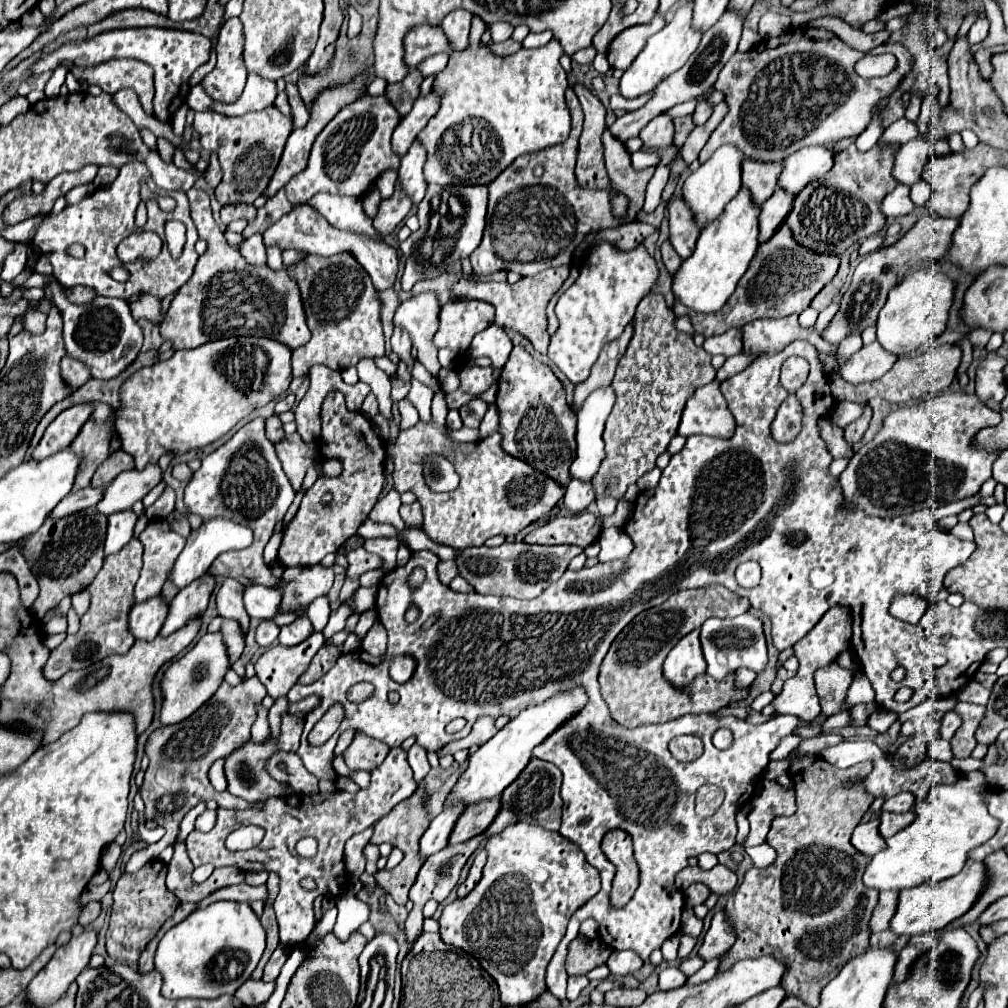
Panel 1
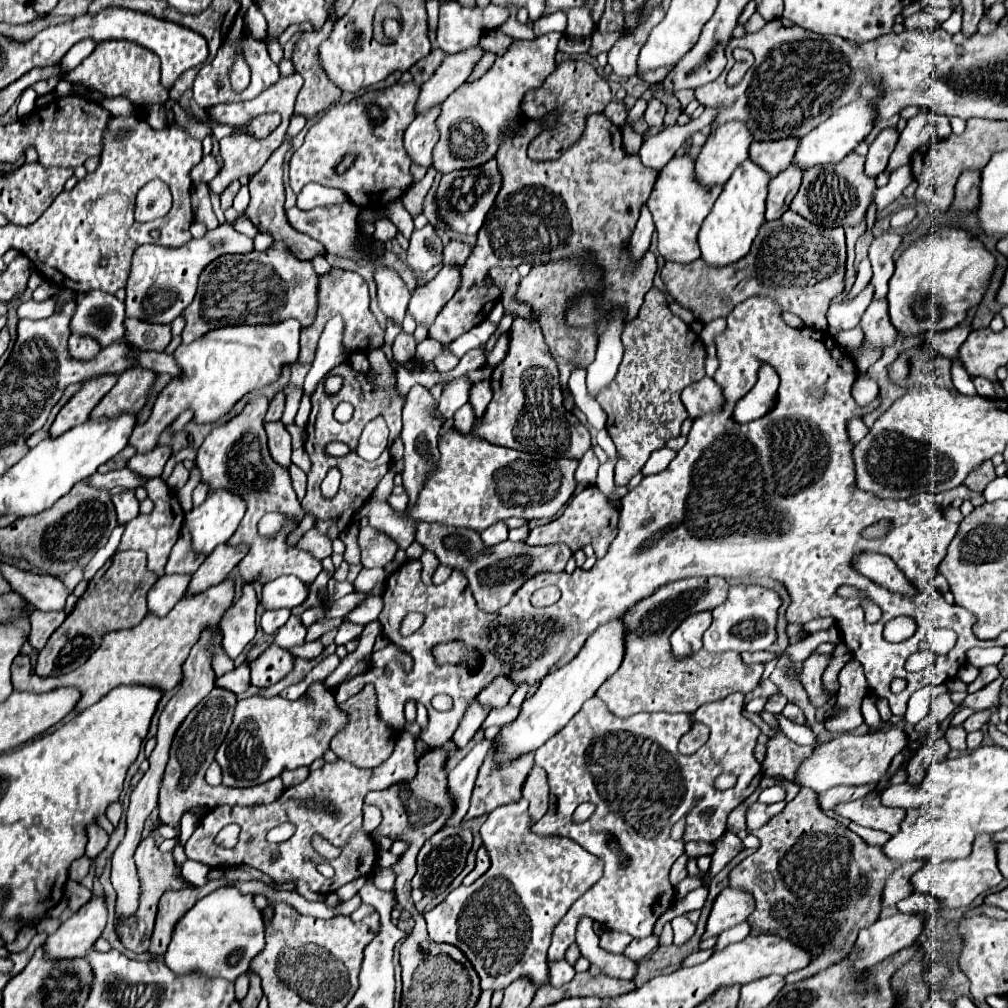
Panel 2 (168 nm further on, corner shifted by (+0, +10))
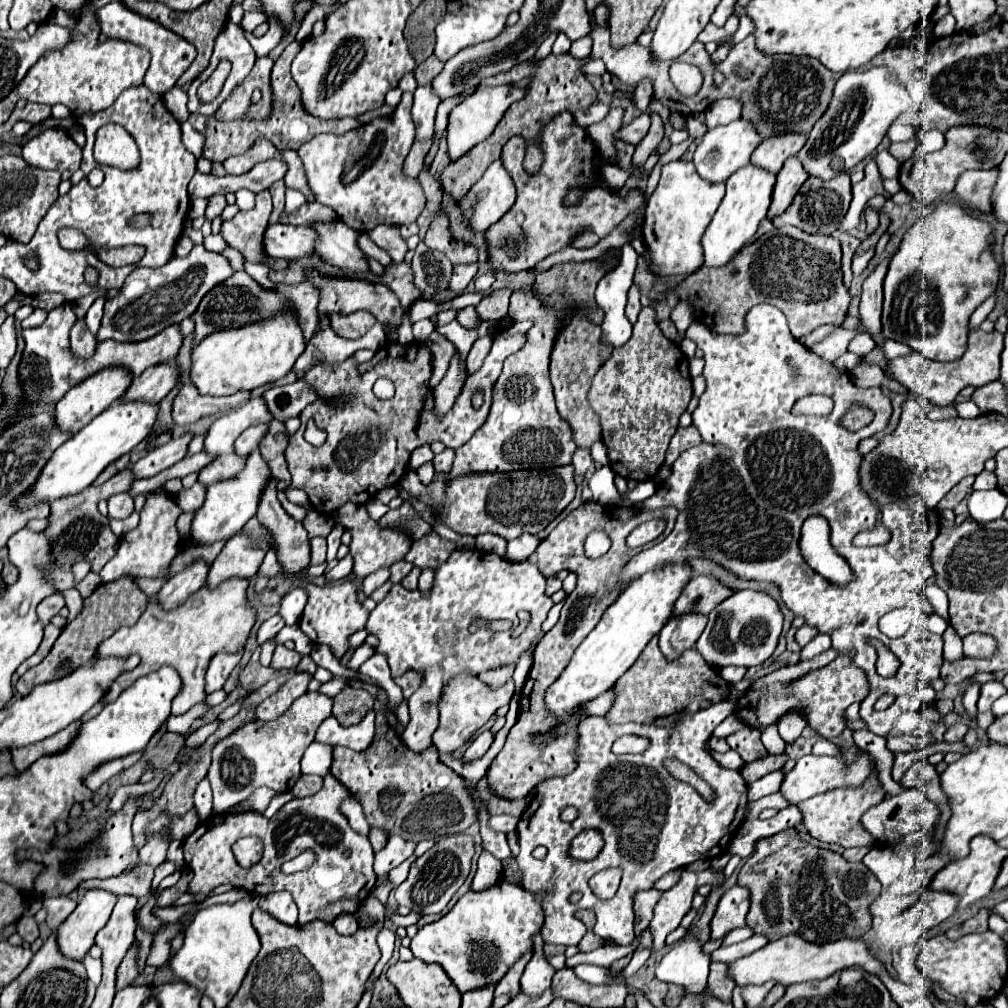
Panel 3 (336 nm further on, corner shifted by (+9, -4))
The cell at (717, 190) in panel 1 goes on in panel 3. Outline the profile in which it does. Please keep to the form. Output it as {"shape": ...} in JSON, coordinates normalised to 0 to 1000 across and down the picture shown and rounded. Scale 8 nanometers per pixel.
{"shape":[[[731,118],[731,120],[727,120],[727,122],[719,124],[719,126],[709,126],[709,128],[701,130],[697,140],[689,148],[688,162],[691,166],[693,176],[697,176],[703,182],[717,182],[731,168],[735,168],[735,166],[739,166],[743,162],[745,152],[749,150],[749,146],[753,142],[755,142],[755,138],[751,138],[751,132],[747,130],[745,122],[739,120],[739,118]]]}

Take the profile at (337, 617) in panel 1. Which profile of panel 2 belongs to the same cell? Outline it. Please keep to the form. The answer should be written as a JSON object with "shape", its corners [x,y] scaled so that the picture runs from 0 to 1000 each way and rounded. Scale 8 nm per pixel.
{"shape":[[[371,563],[371,564],[359,564],[357,566],[357,570],[355,570],[355,574],[351,576],[351,580],[353,580],[353,586],[357,586],[357,588],[361,588],[361,586],[367,586],[375,576],[379,576],[383,572],[383,568],[381,568],[381,564],[379,563]]]}

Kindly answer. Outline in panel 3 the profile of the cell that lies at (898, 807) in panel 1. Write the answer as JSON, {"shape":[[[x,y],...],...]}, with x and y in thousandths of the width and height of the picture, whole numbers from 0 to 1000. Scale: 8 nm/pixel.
{"shape":[[[900,783],[896,787],[892,787],[890,791],[880,791],[876,793],[872,799],[864,801],[856,811],[854,816],[858,818],[858,822],[870,832],[870,838],[874,840],[884,840],[886,836],[890,836],[898,826],[904,824],[916,824],[918,830],[926,828],[928,816],[932,811],[932,803],[928,797],[924,797],[916,785],[912,783]]]}

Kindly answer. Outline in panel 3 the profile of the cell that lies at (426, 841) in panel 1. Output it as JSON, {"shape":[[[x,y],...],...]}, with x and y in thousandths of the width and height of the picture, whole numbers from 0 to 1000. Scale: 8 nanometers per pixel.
{"shape":[[[479,725],[479,727],[475,727],[475,729],[469,733],[469,737],[463,741],[463,745],[459,747],[457,755],[459,755],[459,757],[467,757],[467,755],[477,753],[477,751],[483,747],[483,743],[487,741],[489,733],[491,733],[491,729],[489,729],[487,725]]]}

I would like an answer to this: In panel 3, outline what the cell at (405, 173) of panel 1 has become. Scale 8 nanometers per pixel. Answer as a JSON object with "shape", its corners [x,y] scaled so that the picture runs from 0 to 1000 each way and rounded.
{"shape":[[[426,84],[414,86],[412,102],[410,102],[410,122],[414,126],[412,140],[424,140],[430,136],[430,120],[432,120],[434,104],[436,98]]]}

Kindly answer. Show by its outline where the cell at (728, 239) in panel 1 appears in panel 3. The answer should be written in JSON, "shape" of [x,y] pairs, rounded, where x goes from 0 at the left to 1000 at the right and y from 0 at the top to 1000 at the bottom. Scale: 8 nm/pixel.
{"shape":[[[739,164],[721,178],[721,191],[695,237],[699,265],[705,267],[719,265],[731,251],[735,251],[739,241],[743,241],[743,237],[751,231],[753,219],[761,213],[767,184],[769,184],[769,174],[749,164]]]}

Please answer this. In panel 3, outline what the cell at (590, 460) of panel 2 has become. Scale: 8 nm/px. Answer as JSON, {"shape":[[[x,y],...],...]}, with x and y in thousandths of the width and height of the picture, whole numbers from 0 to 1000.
{"shape":[[[572,445],[568,451],[568,463],[572,471],[580,471],[580,467],[584,465],[584,461],[588,459],[584,445]]]}

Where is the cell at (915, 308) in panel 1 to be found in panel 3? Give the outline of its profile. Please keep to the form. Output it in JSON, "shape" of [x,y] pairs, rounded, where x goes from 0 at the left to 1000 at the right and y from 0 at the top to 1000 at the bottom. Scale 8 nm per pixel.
{"shape":[[[938,199],[928,211],[912,217],[896,235],[892,249],[882,261],[878,275],[876,299],[876,332],[880,336],[898,340],[926,358],[945,358],[957,350],[959,320],[963,311],[987,291],[991,281],[991,263],[985,257],[985,231],[981,221],[965,217],[949,201]]]}

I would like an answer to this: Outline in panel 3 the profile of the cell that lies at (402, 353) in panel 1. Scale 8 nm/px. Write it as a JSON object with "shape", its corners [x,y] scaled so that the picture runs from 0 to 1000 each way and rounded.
{"shape":[[[332,217],[330,221],[311,221],[313,229],[316,229],[314,251],[318,257],[330,265],[338,265],[348,271],[366,271],[364,253],[358,249],[354,237],[358,231],[348,227],[346,223]]]}

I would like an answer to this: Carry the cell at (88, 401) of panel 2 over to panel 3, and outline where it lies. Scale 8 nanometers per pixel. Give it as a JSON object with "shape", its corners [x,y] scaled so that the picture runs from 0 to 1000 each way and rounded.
{"shape":[[[110,364],[106,368],[98,368],[96,372],[90,372],[82,380],[68,386],[64,390],[64,394],[57,400],[57,404],[55,404],[55,420],[57,420],[57,424],[61,428],[64,428],[64,430],[80,428],[86,420],[90,420],[90,416],[94,416],[114,396],[118,396],[118,392],[122,392],[122,388],[128,384],[128,380],[130,380],[130,370],[126,366],[122,366],[122,364]]]}

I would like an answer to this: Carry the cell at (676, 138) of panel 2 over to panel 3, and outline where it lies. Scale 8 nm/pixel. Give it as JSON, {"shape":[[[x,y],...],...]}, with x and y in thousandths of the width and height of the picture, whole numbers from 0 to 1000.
{"shape":[[[715,98],[705,102],[699,114],[701,114],[701,128],[709,128],[711,124],[721,124],[729,120],[735,114],[735,102],[731,102],[729,98]]]}

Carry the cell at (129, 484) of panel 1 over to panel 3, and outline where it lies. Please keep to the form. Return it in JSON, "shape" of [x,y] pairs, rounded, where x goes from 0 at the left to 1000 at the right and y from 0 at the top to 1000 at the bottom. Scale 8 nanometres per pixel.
{"shape":[[[182,432],[178,436],[172,436],[152,447],[148,447],[142,455],[138,455],[134,461],[130,461],[130,469],[136,475],[154,473],[158,467],[174,461],[176,457],[180,457],[184,453],[188,438],[189,438],[189,432]]]}

